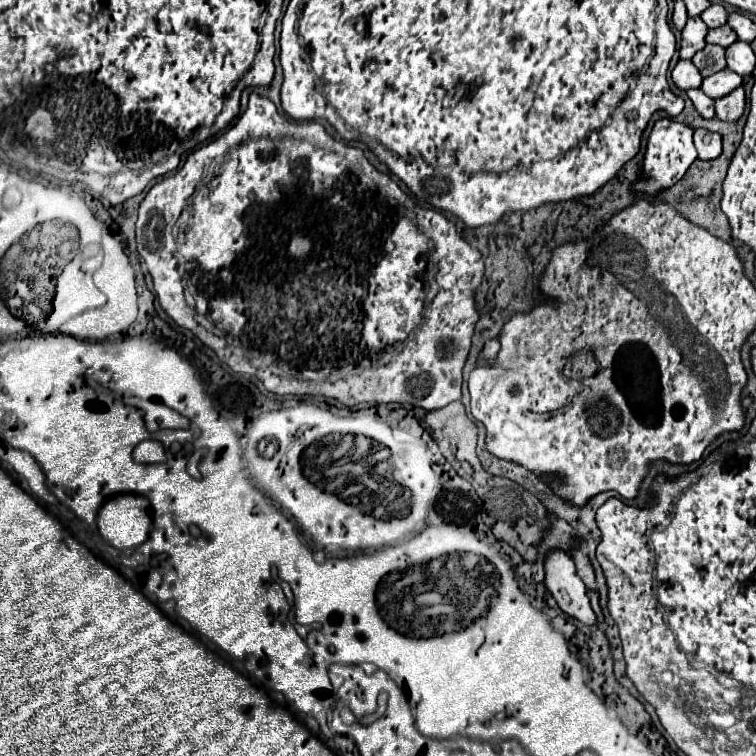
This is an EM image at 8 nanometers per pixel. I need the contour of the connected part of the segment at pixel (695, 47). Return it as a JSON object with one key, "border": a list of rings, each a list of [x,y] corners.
{"border":[[[689,18],[685,30],[681,32],[681,42],[679,42],[679,56],[683,60],[691,60],[699,50],[705,48],[705,36],[707,36],[707,26],[705,22],[697,18]]]}

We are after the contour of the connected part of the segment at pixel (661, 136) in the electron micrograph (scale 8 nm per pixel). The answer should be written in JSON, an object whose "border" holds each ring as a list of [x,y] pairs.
{"border":[[[657,120],[653,126],[653,132],[649,136],[645,160],[643,160],[643,172],[645,180],[637,180],[633,184],[633,190],[643,192],[643,194],[657,194],[663,188],[673,186],[683,178],[683,174],[689,170],[689,166],[697,160],[697,150],[693,144],[693,130],[687,124],[679,124],[675,120]]]}

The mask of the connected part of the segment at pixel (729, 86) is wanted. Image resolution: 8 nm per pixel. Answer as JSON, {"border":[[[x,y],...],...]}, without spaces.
{"border":[[[725,68],[725,70],[721,70],[721,72],[717,72],[717,74],[709,76],[709,78],[705,78],[701,90],[703,90],[709,98],[717,100],[717,98],[723,98],[723,96],[731,94],[731,92],[733,92],[735,88],[739,88],[741,84],[743,84],[743,78],[741,78],[739,74],[735,74],[735,72],[731,72],[729,68]]]}

